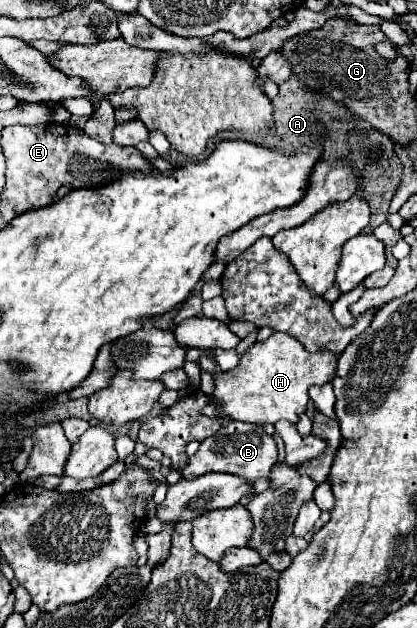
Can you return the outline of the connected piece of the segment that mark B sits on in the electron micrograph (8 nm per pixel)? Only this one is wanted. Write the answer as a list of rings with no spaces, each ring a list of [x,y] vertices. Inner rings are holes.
[[[227,422],[219,432],[205,438],[199,450],[189,458],[185,470],[181,470],[183,478],[197,478],[207,472],[227,472],[233,476],[241,476],[247,482],[255,482],[259,478],[269,478],[273,464],[277,462],[277,446],[273,436],[269,436],[261,426],[245,424],[245,422]]]

